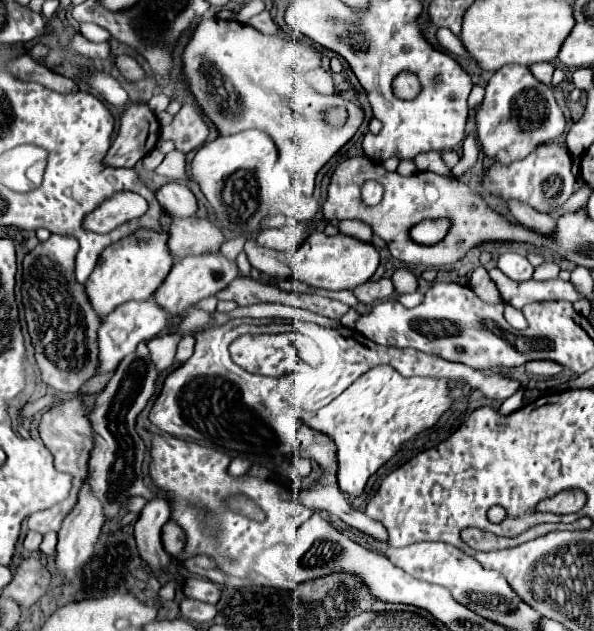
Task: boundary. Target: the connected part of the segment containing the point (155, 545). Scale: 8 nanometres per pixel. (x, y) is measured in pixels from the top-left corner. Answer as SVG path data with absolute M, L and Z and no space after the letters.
M151 499L135 523L139 555L151 569L157 571L171 563L171 555L165 551L161 541L161 529L169 521L169 513L167 499Z

